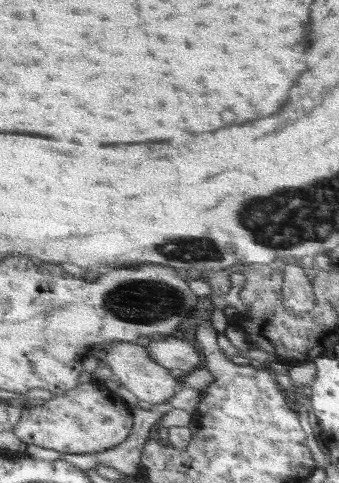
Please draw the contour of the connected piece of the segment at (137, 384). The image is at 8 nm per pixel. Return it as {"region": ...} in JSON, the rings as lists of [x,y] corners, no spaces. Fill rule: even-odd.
{"region":[[[114,341],[114,345],[105,350],[106,362],[122,384],[140,399],[146,406],[164,405],[172,401],[181,389],[180,379],[176,379],[169,368],[151,356],[147,347],[133,341]]]}

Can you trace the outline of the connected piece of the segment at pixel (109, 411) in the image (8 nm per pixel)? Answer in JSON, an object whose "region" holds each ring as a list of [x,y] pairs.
{"region":[[[92,379],[76,390],[48,402],[34,402],[23,410],[24,418],[15,434],[27,444],[63,454],[98,454],[122,446],[134,432],[133,410],[122,396],[112,393]]]}

